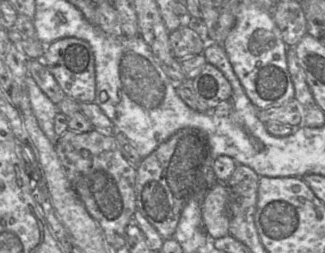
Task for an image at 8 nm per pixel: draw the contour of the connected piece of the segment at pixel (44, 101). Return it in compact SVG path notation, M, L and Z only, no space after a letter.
M30 74L25 77L25 84L28 90L30 107L37 119L38 125L55 146L58 136L54 131L54 119L59 112L58 106L40 89Z

